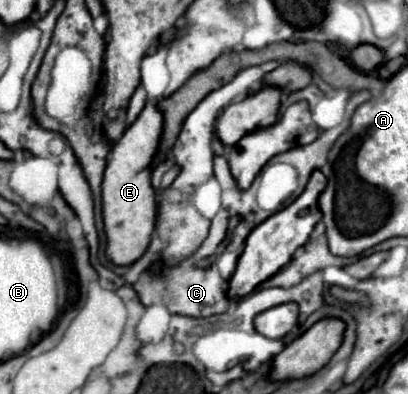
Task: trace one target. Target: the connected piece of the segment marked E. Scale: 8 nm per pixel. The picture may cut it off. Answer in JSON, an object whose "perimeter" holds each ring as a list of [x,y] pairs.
{"perimeter":[[[147,101],[145,109],[137,117],[137,121],[123,133],[117,145],[111,149],[107,157],[107,169],[101,187],[103,199],[103,223],[105,223],[105,257],[115,265],[131,265],[141,259],[151,243],[155,231],[155,203],[153,203],[153,187],[151,187],[151,161],[159,145],[163,117],[159,115],[153,101]]]}

